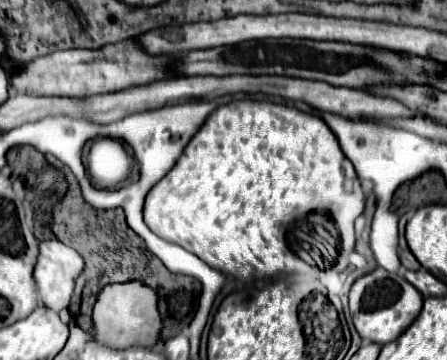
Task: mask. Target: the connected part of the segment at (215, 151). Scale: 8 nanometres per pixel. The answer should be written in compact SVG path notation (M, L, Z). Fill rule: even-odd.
M233 100L229 104L219 106L207 120L205 124L197 130L197 134L191 138L191 142L185 146L183 154L179 156L179 160L175 162L175 166L147 192L145 198L145 206L143 206L143 216L145 216L145 224L157 234L163 236L165 240L171 240L173 244L183 246L185 250L193 252L195 256L199 256L205 264L209 264L211 268L217 268L219 272L231 274L239 280L247 280L247 278L261 278L261 276L273 276L277 272L287 272L287 266L291 266L291 250L287 250L287 242L285 242L285 228L287 224L294 223L300 218L304 218L311 210L319 210L319 212L329 212L335 228L339 230L339 240L345 248L345 252L349 254L355 246L355 234L353 234L353 222L355 218L363 212L365 206L365 194L361 190L361 184L357 180L355 168L349 162L349 158L341 152L341 146L335 138L335 134L331 132L331 128L315 114L307 114L301 112L297 108L289 108L283 104L273 104L273 102L257 102L257 100Z

